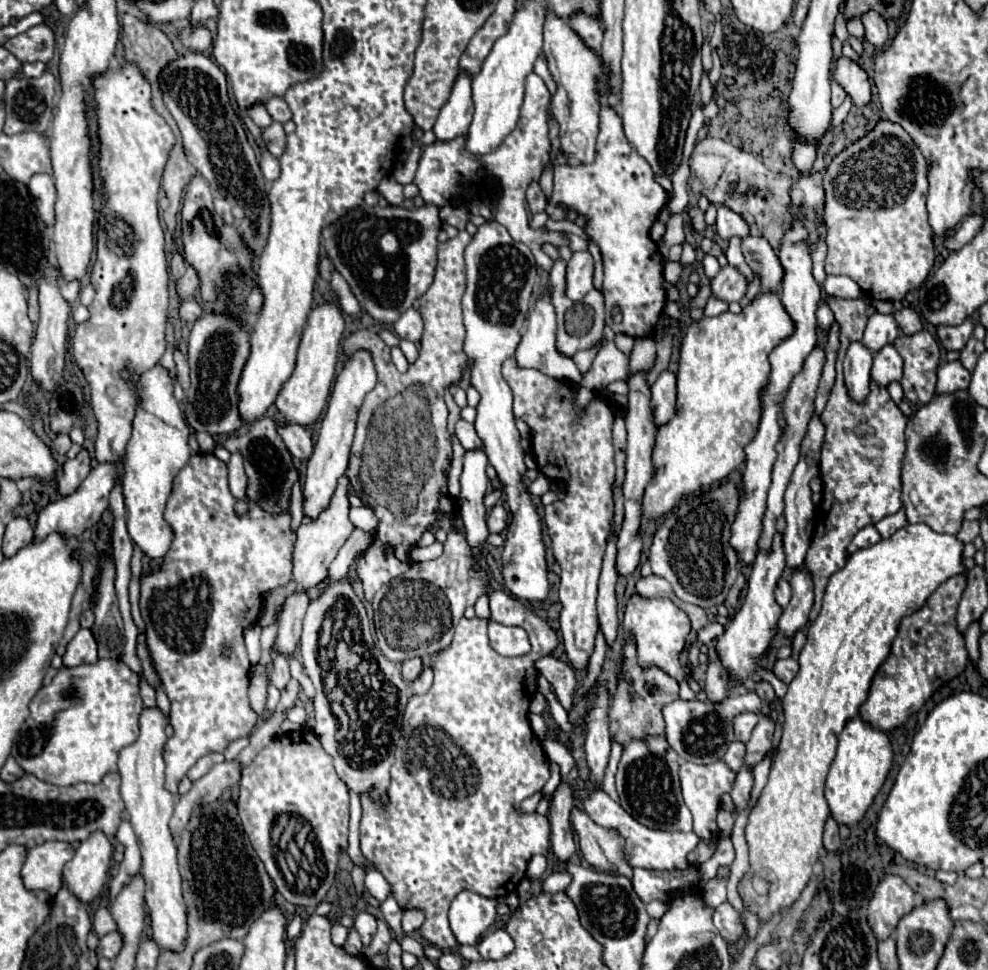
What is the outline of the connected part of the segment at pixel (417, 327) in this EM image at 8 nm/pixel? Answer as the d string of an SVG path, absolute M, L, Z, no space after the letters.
M410 308L408 312L404 312L404 316L400 316L400 320L394 324L394 332L402 338L402 340L410 340L414 344L420 342L422 338L422 316L420 312L416 312L414 308Z

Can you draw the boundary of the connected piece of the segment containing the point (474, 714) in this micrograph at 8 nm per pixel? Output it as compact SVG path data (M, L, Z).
M492 592L490 594L490 604L496 606L506 606L508 604L508 612L504 612L510 620L510 624L526 624L526 632L532 644L532 652L528 656L522 658L504 658L498 652L494 652L488 644L488 634L486 634L486 626L488 620L480 620L480 618L472 618L466 620L462 618L454 630L454 640L452 644L436 654L436 662L432 666L434 670L434 684L430 688L430 692L426 692L424 696L412 696L406 712L404 712L404 722L402 722L402 730L400 730L400 740L398 740L398 750L396 750L396 760L392 764L392 780L388 786L388 804L378 806L372 790L362 792L362 822L360 822L360 848L362 848L362 856L374 864L374 868L388 880L388 884L392 886L392 894L396 898L396 902L406 910L406 908L418 908L426 912L426 922L420 928L420 934L434 946L442 948L442 950L454 950L456 948L456 938L448 926L448 904L454 900L454 896L458 894L458 890L470 890L476 892L480 896L486 898L500 898L500 896L508 896L510 890L516 890L520 880L526 876L526 864L532 858L532 854L550 854L550 822L547 816L539 815L537 812L530 814L518 814L516 812L516 804L520 804L524 798L536 794L542 790L542 786L546 784L546 780L550 778L550 761L546 757L540 740L534 736L534 732L530 730L528 724L528 706L532 700L532 692L536 692L536 668L534 668L534 660L552 654L552 650L558 646L558 638L556 632L548 626L548 622L540 620L536 614L532 614L528 608L524 608L516 598L512 598L506 592Z

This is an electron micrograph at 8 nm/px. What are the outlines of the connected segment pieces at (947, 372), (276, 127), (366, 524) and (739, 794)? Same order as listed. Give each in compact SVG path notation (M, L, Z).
M946 362L938 368L938 392L956 392L960 388L968 388L972 374L962 366L962 362Z
M272 122L272 126L262 130L262 136L264 136L268 152L272 152L276 158L280 158L284 148L286 148L286 144L284 144L286 142L286 132L284 132L282 124L280 122Z
M350 506L350 522L364 532L372 532L372 528L376 528L376 516L368 506Z
M742 766L740 772L736 774L736 780L734 780L734 786L732 786L732 800L740 810L744 810L748 806L748 800L750 800L750 790L752 790L752 784L754 784L754 776L752 776L752 768L750 766Z

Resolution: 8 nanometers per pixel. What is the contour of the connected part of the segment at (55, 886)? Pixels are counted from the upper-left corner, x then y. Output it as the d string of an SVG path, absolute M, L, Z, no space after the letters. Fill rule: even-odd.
M44 842L28 850L22 866L22 882L28 890L46 890L54 896L62 884L62 868L72 858L74 848L64 842Z

